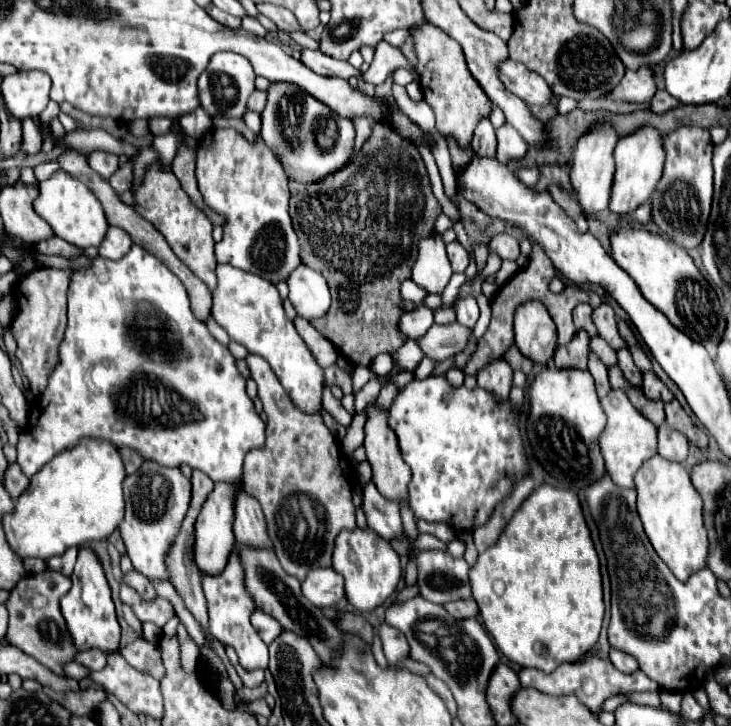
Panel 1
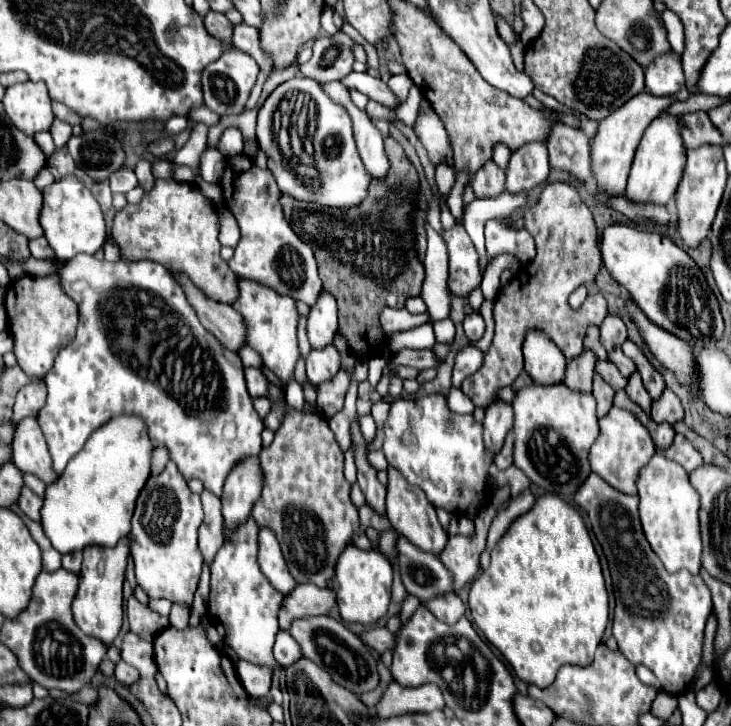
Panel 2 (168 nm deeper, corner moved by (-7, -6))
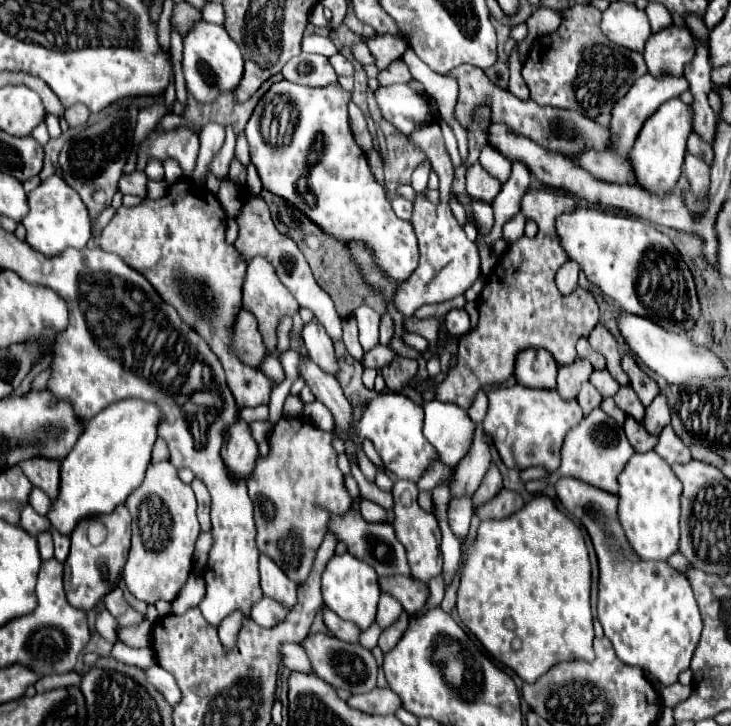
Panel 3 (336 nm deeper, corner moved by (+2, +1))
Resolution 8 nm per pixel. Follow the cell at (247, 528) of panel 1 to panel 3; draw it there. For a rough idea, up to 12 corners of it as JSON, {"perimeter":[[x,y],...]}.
{"perimeter":[[259,556],[265,596],[295,606],[297,584],[267,556]]}

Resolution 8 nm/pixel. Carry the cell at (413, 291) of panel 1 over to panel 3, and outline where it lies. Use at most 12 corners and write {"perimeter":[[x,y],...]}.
{"perimeter":[[383,314],[379,327],[379,342],[389,344],[395,334],[395,322]]}

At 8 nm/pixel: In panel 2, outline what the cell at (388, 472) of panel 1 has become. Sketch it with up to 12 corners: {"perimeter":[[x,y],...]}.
{"perimeter":[[388,469],[386,515],[398,535],[440,555],[448,533],[436,509]]}

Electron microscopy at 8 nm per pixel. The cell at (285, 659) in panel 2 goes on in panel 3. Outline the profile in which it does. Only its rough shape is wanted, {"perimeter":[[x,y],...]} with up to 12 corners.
{"perimeter":[[299,644],[279,648],[281,664],[289,670],[311,672],[307,654]]}

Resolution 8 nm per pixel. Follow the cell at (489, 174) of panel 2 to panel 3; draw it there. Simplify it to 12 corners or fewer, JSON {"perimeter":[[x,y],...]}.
{"perimeter":[[479,162],[467,170],[467,192],[491,202],[501,190]]}

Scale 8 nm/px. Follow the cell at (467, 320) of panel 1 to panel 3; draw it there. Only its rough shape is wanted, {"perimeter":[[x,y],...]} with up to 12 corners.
{"perimeter":[[465,310],[445,316],[447,330],[461,338],[471,330]]}

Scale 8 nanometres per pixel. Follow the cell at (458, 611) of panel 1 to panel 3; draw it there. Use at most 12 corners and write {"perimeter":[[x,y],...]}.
{"perimeter":[[381,578],[381,592],[409,616],[421,612],[429,586],[413,578]]}

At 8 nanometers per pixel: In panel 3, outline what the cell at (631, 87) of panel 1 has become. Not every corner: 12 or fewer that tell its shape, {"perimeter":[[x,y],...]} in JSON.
{"perimeter":[[671,26],[645,44],[651,76],[681,76],[693,58],[689,30]]}

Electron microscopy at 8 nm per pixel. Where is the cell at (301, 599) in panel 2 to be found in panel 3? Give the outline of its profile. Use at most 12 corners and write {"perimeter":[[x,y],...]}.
{"perimeter":[[263,596],[251,618],[273,628],[289,614],[281,602]]}

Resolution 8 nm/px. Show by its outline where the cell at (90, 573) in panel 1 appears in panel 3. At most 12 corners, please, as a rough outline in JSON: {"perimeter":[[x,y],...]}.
{"perimeter":[[125,504],[101,516],[107,538],[87,540],[87,520],[71,534],[65,594],[93,610],[123,572],[131,516]]}

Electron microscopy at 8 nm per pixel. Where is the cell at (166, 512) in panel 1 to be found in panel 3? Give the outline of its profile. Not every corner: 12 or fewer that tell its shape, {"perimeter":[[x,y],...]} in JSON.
{"perimeter":[[165,460],[125,506],[123,570],[143,602],[171,602],[199,536],[195,494]]}

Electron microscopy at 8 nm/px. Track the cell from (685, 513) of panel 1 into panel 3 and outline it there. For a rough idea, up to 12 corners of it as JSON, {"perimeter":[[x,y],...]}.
{"perimeter":[[655,450],[619,476],[619,520],[643,560],[679,550],[683,486]]}

